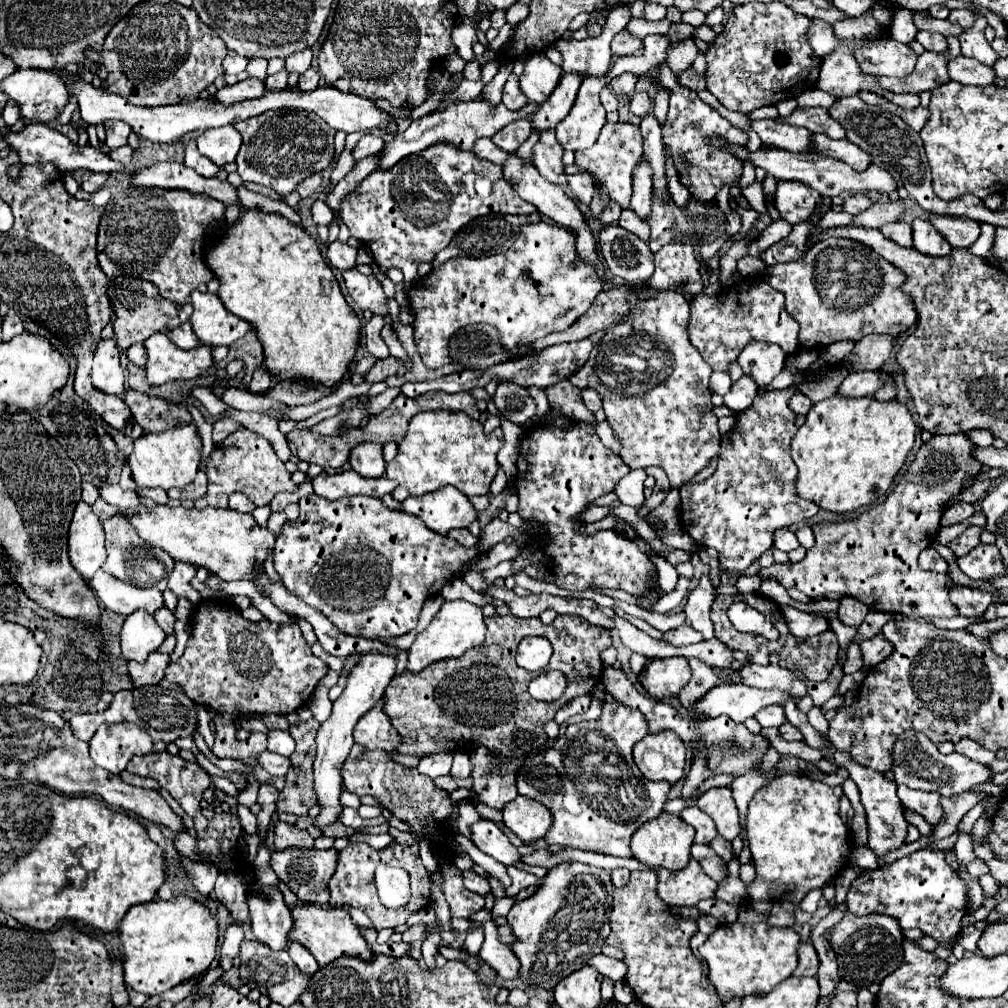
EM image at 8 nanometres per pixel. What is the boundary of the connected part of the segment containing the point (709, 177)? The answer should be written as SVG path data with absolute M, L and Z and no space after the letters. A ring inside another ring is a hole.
M667 62L657 64L657 80L659 80L659 84L669 86L669 90L671 90L669 114L667 114L667 122L663 126L663 140L665 140L663 144L669 146L669 150L673 152L675 168L679 170L681 182L691 190L691 194L709 202L717 196L717 192L725 184L731 184L733 180L737 180L741 176L743 166L741 166L739 158L731 156L729 152L719 152L719 148L711 148L709 144L705 144L705 138L719 134L719 136L723 136L723 138L727 138L735 144L747 144L747 136L739 128L729 124L717 110L707 106L697 96L697 92L691 92L691 90L679 86ZM683 162L687 162L691 166L685 166Z

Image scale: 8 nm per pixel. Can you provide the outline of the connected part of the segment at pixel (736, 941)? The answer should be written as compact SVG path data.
M723 924L719 926L705 944L699 946L701 958L709 966L709 980L717 988L723 1000L733 996L749 994L767 994L779 982L789 978L797 968L797 948L801 936L793 928L779 928L771 924Z

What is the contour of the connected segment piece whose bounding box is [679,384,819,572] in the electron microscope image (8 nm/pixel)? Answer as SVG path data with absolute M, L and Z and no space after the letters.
M797 384L783 390L767 390L759 392L755 404L743 414L737 416L737 424L721 436L719 464L717 470L699 484L685 484L681 492L681 522L683 530L701 546L715 548L719 552L719 562L727 570L745 570L751 566L765 550L773 546L773 534L779 528L789 528L799 524L819 512L819 506L799 498L795 492L797 468L791 458L791 440L797 432L795 428L795 412L789 408L789 400L801 392Z

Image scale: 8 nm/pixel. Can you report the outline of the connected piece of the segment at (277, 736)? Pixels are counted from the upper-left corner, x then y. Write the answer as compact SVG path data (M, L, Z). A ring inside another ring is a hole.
M271 730L269 732L269 752L281 754L281 756L291 756L291 752L295 752L295 742L291 740L289 732L283 730Z

